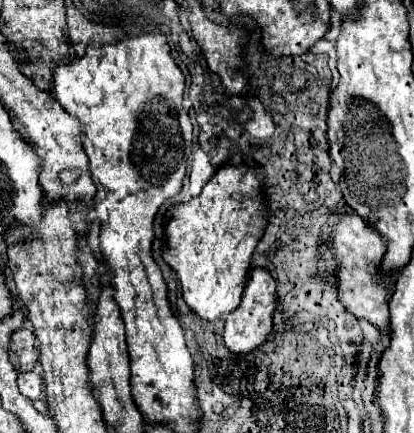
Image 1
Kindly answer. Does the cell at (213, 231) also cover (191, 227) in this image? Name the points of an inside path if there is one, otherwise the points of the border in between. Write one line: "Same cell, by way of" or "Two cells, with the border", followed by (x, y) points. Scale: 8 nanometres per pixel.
Same cell, by way of (200, 221)

